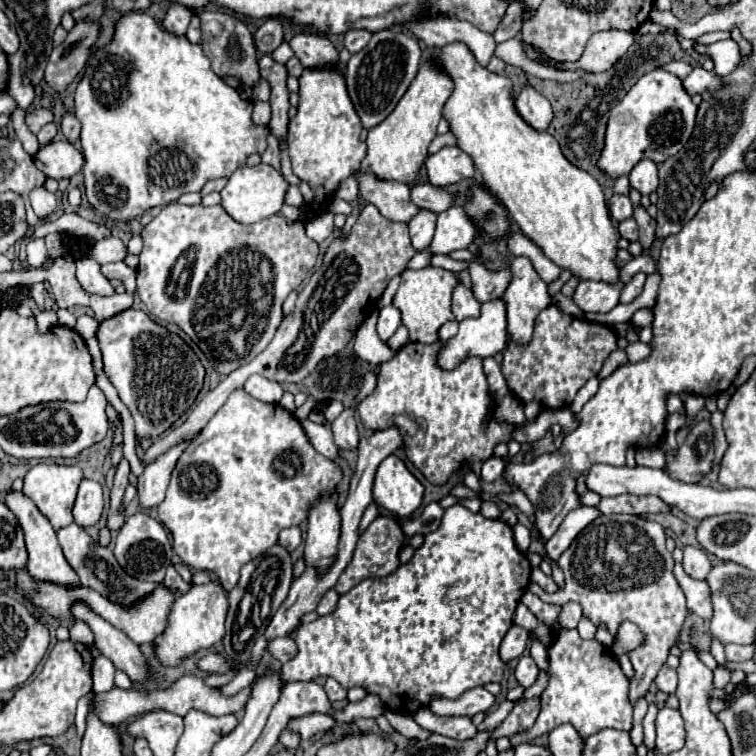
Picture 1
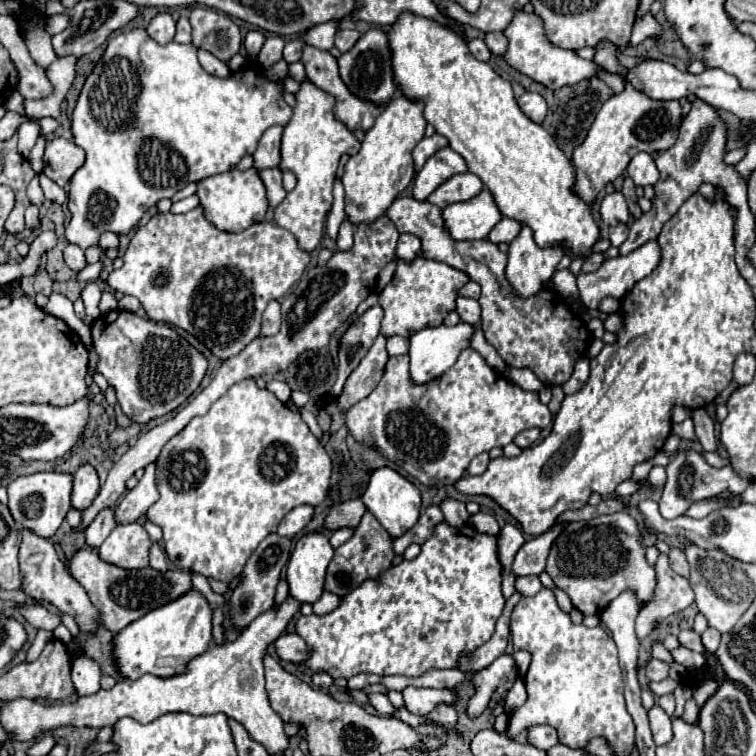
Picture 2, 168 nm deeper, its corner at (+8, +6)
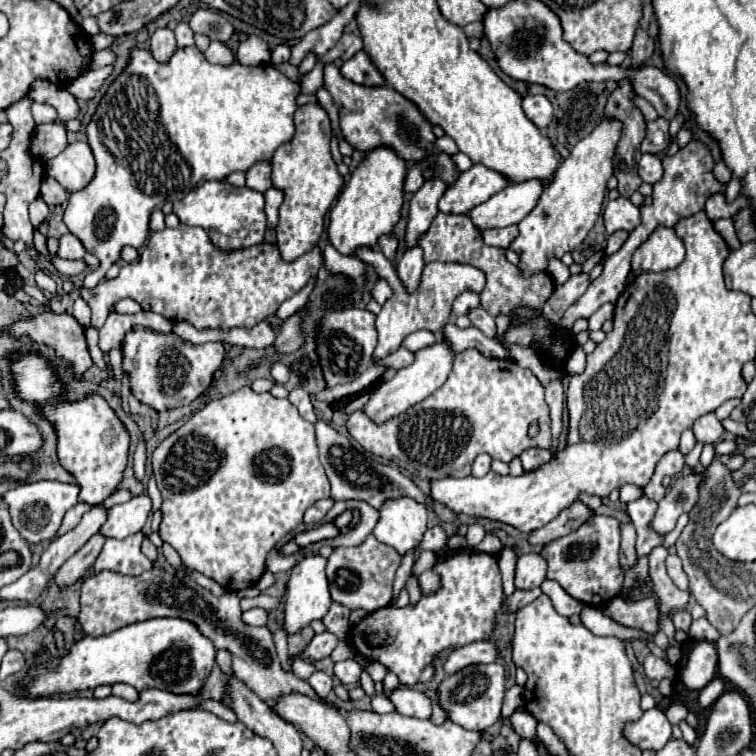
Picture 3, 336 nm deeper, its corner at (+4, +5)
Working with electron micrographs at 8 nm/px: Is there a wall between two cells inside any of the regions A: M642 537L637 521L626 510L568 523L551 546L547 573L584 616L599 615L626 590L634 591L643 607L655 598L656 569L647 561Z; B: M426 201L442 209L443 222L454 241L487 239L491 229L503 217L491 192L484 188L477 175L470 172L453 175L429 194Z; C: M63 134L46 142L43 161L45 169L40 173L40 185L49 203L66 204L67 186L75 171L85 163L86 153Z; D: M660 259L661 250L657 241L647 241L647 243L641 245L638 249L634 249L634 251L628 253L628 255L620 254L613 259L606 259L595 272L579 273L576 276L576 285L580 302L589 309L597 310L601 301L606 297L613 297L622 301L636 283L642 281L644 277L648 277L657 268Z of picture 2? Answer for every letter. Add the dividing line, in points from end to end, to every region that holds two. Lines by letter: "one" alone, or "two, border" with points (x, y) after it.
A: one
B: two, border (483, 187), (472, 197), (452, 202), (442, 210)
C: two, border (43, 173), (60, 186), (66, 188)
D: one

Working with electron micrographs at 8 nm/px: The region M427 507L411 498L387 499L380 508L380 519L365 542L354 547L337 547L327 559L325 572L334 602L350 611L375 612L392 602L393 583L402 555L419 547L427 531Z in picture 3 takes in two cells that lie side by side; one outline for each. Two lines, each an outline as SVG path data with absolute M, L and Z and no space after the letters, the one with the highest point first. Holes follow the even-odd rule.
M411 498L387 499L380 508L380 519L372 534L405 555L419 547L427 531L427 507Z
M373 534L365 542L354 547L337 547L327 559L325 572L329 584L329 593L334 602L347 606L350 611L362 609L375 612L392 602L393 583L402 554L395 548L379 542Z

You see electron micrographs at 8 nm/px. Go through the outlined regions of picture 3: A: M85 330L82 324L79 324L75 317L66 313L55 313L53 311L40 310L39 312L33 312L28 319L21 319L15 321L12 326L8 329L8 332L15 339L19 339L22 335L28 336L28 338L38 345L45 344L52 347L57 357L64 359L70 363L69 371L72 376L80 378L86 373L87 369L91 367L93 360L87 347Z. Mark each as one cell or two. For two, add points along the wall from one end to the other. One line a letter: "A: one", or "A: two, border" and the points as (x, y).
A: one

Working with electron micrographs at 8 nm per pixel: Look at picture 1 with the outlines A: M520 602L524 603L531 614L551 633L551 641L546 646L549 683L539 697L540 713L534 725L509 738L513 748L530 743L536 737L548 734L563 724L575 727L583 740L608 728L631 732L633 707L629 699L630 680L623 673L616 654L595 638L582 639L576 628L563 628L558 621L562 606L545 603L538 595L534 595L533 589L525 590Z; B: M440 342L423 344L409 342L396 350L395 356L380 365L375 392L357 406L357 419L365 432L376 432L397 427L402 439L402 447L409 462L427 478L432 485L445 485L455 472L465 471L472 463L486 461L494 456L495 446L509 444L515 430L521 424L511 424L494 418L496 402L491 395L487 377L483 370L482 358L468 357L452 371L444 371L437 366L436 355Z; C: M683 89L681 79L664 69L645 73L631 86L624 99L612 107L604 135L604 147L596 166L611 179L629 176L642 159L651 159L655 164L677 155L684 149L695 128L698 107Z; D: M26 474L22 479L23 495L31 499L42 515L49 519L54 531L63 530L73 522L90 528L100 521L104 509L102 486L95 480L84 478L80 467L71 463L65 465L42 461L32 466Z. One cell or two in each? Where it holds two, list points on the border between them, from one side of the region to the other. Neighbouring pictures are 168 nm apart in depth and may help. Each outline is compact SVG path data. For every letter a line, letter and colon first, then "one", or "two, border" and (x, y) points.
A: one
B: one
C: one
D: two, border (84, 478), (78, 485), (71, 509), (74, 521)

